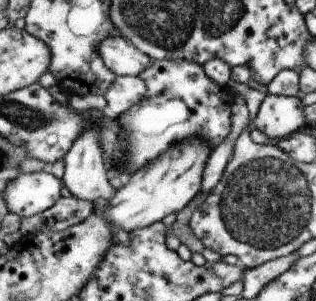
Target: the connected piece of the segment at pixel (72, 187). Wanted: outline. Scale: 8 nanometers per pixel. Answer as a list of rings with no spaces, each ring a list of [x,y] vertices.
[[[85,127],[63,156],[63,162],[61,182],[72,197],[83,201],[95,198],[109,201],[114,196],[115,189],[108,183],[95,127]]]

